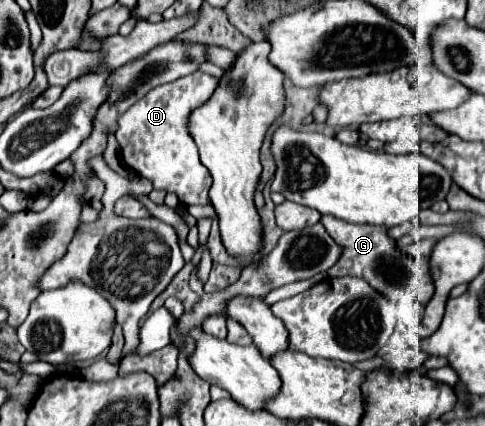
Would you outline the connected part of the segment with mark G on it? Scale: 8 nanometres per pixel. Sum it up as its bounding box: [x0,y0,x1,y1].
[321,215,435,305]

